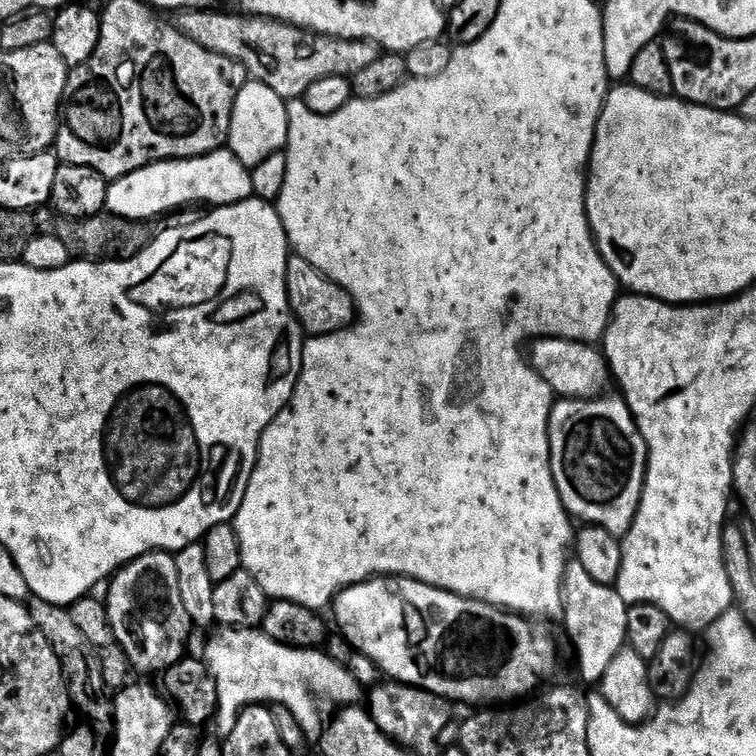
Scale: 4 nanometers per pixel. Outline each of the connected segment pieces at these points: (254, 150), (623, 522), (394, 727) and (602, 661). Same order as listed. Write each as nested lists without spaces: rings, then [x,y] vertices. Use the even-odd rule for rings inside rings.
[[[249,79],[235,96],[228,134],[228,150],[249,168],[261,164],[270,154],[283,151],[289,144],[289,130],[292,127],[288,108],[287,101],[270,86],[266,86],[261,80]]]
[[[557,399],[552,405],[552,421],[548,431],[552,442],[550,476],[556,481],[556,492],[564,503],[569,517],[588,526],[605,528],[613,534],[627,533],[640,509],[640,499],[644,493],[644,479],[648,473],[648,447],[640,425],[623,399],[608,400],[565,400]]]
[[[381,682],[371,689],[372,721],[380,727],[381,732],[391,736],[397,744],[413,753],[434,747],[436,739],[447,730],[448,723],[452,720],[453,705],[445,697],[437,696],[435,691],[423,692],[420,688],[411,688],[413,685],[408,682],[388,683],[392,684]]]
[[[571,559],[565,568],[560,587],[562,613],[566,630],[576,643],[580,670],[586,678],[603,679],[611,662],[627,645],[630,606],[616,590],[594,580],[578,559]]]

